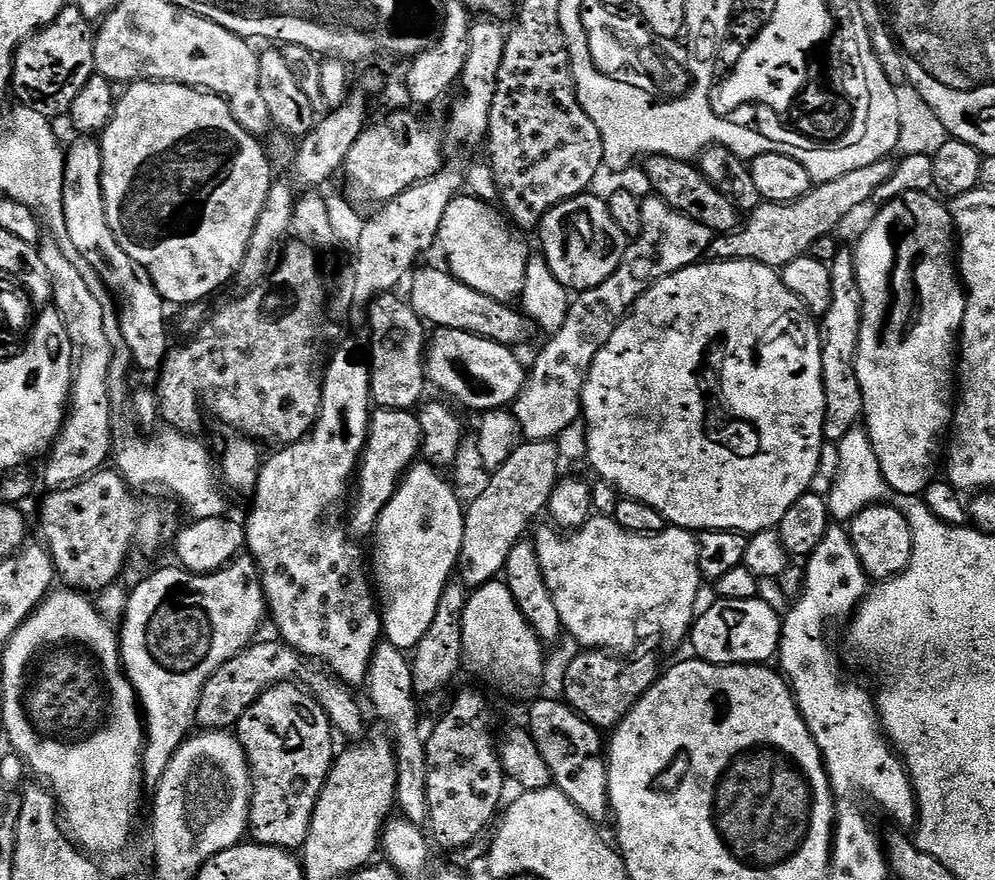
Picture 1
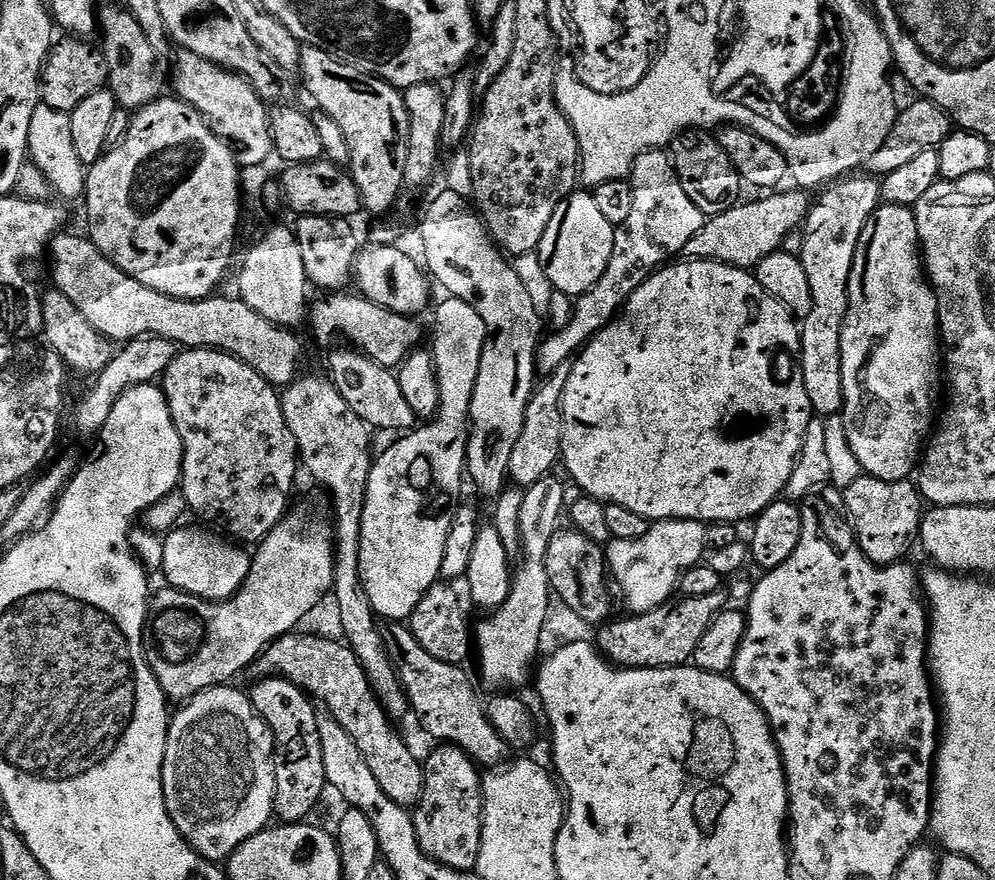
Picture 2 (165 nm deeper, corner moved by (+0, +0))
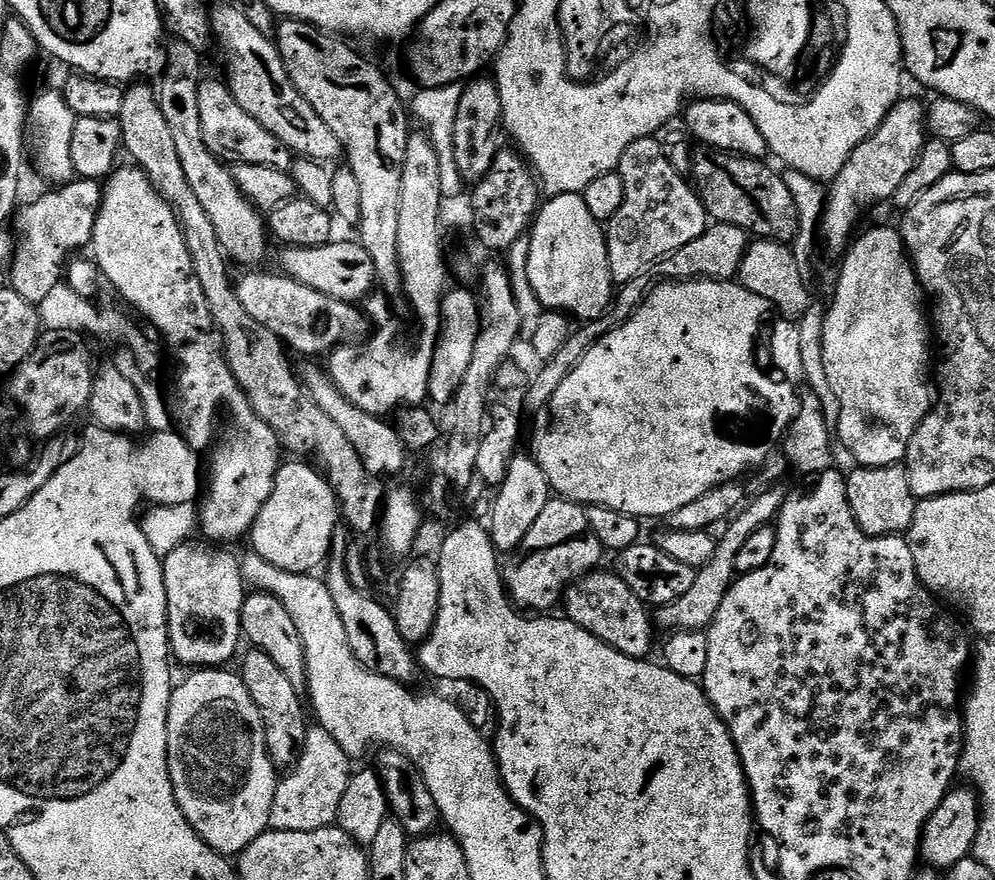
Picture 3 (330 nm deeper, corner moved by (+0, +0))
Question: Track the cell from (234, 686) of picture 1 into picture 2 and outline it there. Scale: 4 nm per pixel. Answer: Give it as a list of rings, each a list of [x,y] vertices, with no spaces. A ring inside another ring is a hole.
[[[289,634],[269,644],[253,662],[251,675],[256,675],[256,678],[289,680],[313,701],[321,700],[328,707],[325,708],[327,715],[337,720],[342,730],[346,730],[346,734],[350,734],[350,738],[356,743],[366,766],[370,768],[370,774],[374,774],[386,798],[390,798],[390,802],[398,802],[398,806],[403,808],[415,809],[424,785],[421,761],[412,757],[403,738],[392,729],[393,721],[368,685],[364,667],[347,643],[339,639],[327,640],[324,636],[300,635]]]

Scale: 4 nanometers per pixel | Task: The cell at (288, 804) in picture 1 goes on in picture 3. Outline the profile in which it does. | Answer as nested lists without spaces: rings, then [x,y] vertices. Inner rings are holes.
[[[248,650],[244,656],[242,675],[246,690],[250,690],[250,698],[258,706],[260,716],[264,719],[264,737],[268,743],[268,755],[277,766],[291,766],[295,764],[304,743],[308,737],[309,721],[304,721],[304,708],[300,705],[301,693],[294,686],[290,686],[290,678],[278,670],[278,666],[270,654],[259,650]]]

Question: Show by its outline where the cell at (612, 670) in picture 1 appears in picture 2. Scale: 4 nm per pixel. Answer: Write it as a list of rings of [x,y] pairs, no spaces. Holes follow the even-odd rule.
[[[721,590],[706,598],[673,598],[649,612],[628,614],[625,620],[613,619],[597,631],[600,633],[594,636],[594,643],[600,655],[617,668],[679,668],[687,665],[713,618],[725,611],[726,592]]]

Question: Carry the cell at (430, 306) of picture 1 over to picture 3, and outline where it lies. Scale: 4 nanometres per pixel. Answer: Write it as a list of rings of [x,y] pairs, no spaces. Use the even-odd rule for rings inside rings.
[[[339,240],[313,248],[285,247],[280,256],[280,264],[284,267],[281,269],[283,275],[302,282],[302,286],[310,286],[310,290],[318,290],[318,294],[338,298],[347,304],[356,304],[377,287],[374,262],[370,262],[370,254],[366,254],[359,242],[352,241],[351,244],[348,240]]]

